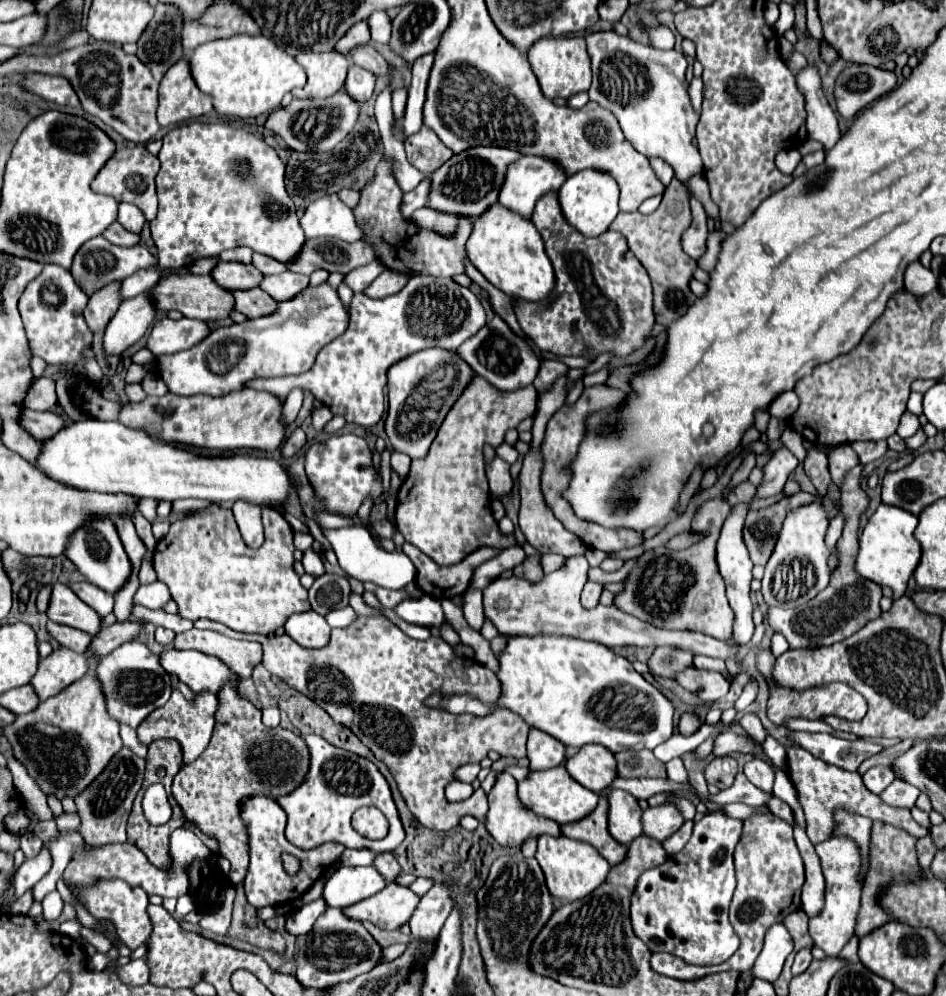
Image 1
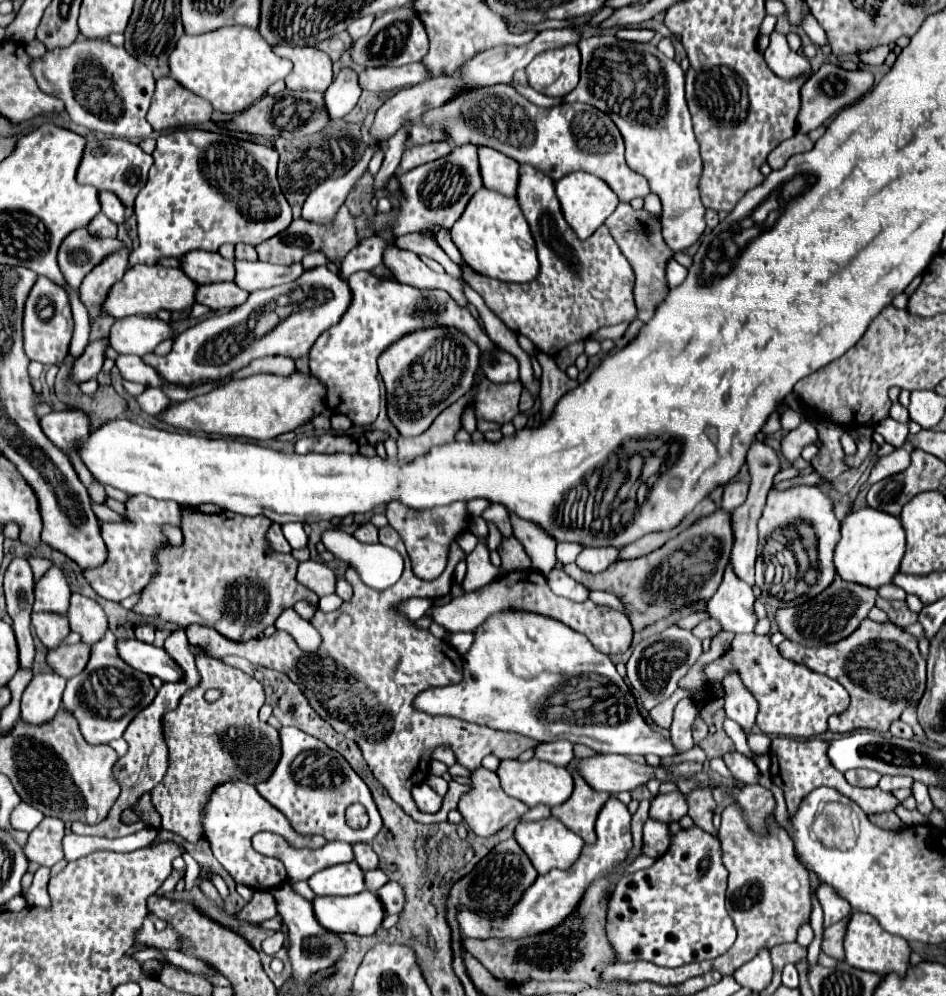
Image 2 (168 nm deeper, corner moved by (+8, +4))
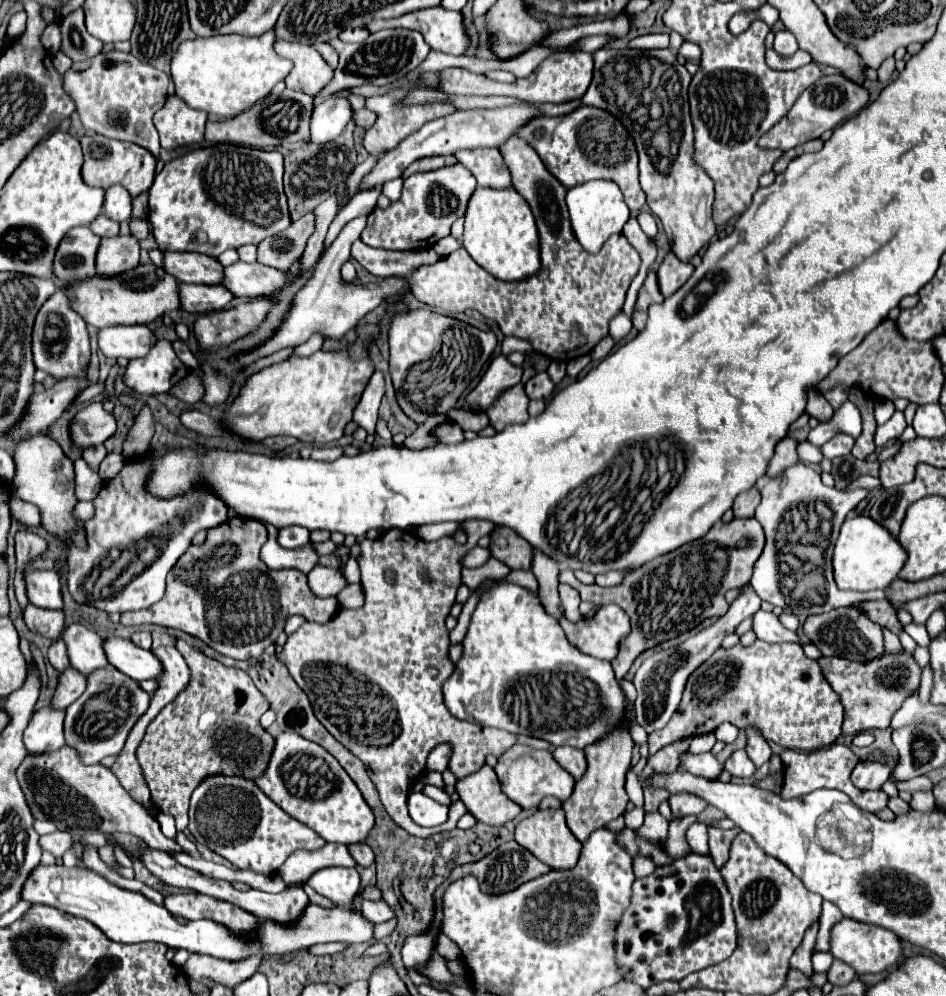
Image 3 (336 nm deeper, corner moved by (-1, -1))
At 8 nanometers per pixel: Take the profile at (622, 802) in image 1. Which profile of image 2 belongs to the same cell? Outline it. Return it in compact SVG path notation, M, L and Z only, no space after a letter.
M612 795L596 819L596 843L586 845L582 849L580 859L568 871L552 869L544 875L538 875L536 881L532 883L532 887L528 887L528 891L524 891L524 895L520 897L520 903L516 903L516 907L500 919L488 919L476 911L470 911L464 905L458 905L456 919L460 925L460 935L472 937L472 939L496 937L496 939L516 941L516 939L540 935L542 931L552 931L552 927L558 927L568 915L572 915L576 905L580 905L584 891L596 879L604 879L604 875L612 875L612 871L620 865L620 861L624 863L624 859L628 857L628 851L632 849L630 819L632 819L632 815L628 813L626 805L620 803L616 799L616 795Z

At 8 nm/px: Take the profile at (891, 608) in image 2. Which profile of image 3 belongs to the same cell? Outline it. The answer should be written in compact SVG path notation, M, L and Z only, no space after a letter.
M869 600L869 602L861 602L861 606L865 608L867 616L871 616L873 622L877 622L879 626L887 626L895 634L901 634L903 626L897 618L897 608L889 600Z

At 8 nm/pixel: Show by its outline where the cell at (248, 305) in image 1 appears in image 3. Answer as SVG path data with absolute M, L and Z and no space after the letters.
M181 284L181 308L195 314L207 314L215 310L223 310L233 302L233 292L223 284L217 286L197 286L197 284Z

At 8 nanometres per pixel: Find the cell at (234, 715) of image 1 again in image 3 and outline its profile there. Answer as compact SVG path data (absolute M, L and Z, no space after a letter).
M177 640L179 652L185 656L191 668L191 682L185 692L169 706L159 712L159 716L149 724L147 734L137 748L137 758L141 760L141 768L145 772L145 780L151 788L153 804L159 812L171 814L177 822L177 830L183 832L189 824L189 798L193 790L207 778L215 774L229 774L229 776L243 776L255 780L265 774L269 766L269 758L275 748L275 738L261 728L259 718L263 712L269 710L267 698L257 690L253 680L247 672L239 668L223 666L221 662L197 652L183 640Z

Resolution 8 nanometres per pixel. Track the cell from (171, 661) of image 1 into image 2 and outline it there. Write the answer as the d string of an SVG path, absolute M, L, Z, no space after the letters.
M118 639L116 651L132 669L150 677L160 677L162 681L182 679L182 669L160 647L140 643L138 639Z

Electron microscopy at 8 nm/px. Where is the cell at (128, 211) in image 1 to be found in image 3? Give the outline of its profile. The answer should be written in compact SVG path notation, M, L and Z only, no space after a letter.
M113 186L107 188L105 192L105 204L103 204L103 214L115 222L125 222L131 218L131 196L129 192L125 192L125 188L121 186Z

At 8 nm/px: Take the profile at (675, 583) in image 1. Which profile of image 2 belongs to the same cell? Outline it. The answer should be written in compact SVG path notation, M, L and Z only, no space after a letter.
M736 673L726 675L724 687L726 687L726 699L724 699L726 717L736 721L744 731L752 731L758 713L756 699L752 697L752 693L746 691Z

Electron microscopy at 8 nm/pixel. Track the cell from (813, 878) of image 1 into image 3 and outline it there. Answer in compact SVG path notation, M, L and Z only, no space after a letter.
M829 952L813 954L813 968L815 968L815 972L827 972L831 962L833 962L833 956Z

